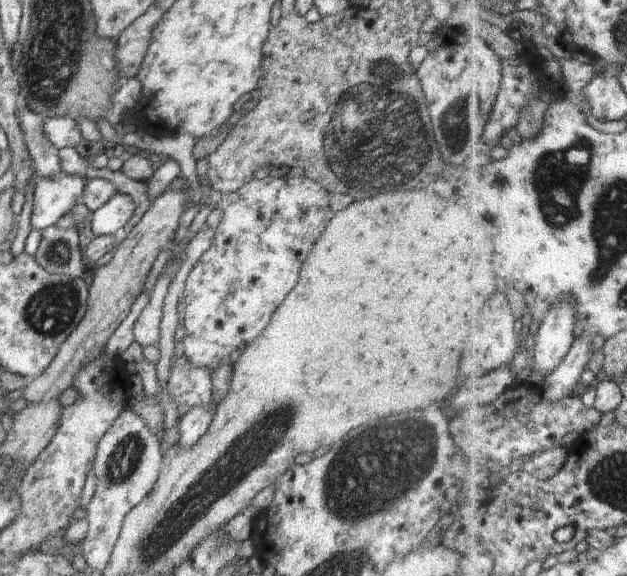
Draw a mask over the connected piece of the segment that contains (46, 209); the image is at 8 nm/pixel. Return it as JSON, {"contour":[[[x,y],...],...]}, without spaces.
{"contour":[[[60,171],[51,177],[40,177],[35,182],[31,225],[43,231],[55,225],[61,216],[70,213],[81,201],[86,180],[80,175]]]}

